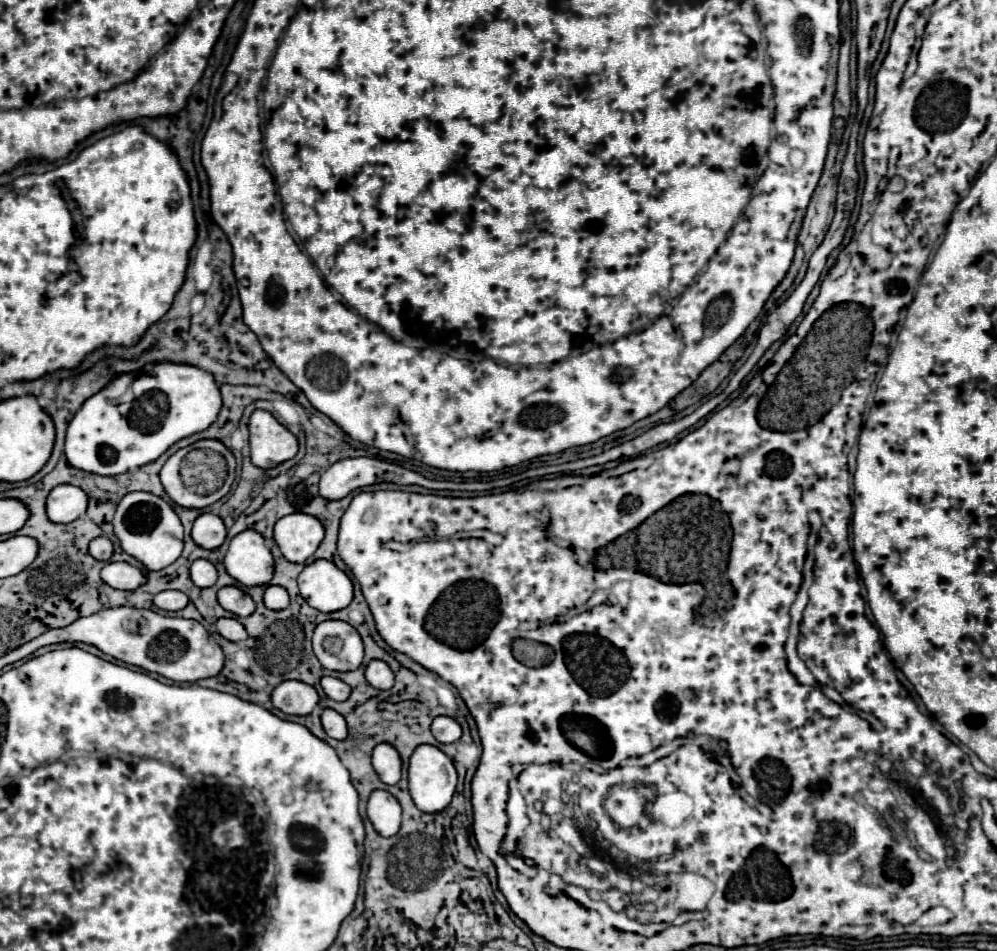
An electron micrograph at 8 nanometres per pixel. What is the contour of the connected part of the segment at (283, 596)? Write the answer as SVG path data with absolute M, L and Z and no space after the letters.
M267 586L263 602L271 610L283 610L289 604L289 594L287 594L287 590L283 586Z

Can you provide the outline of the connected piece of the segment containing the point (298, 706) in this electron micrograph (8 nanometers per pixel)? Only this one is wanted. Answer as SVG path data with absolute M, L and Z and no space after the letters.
M285 680L273 690L271 702L285 714L307 716L317 706L319 696L309 684L303 684L299 680Z

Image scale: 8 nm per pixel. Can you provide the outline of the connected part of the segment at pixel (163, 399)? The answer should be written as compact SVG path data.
M157 362L157 374L125 372L83 402L69 422L65 456L71 466L115 476L155 462L177 440L211 426L221 410L221 392L211 372L175 362Z

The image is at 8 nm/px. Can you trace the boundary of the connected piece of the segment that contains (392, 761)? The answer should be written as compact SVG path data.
M381 742L373 748L373 768L385 784L397 784L401 778L401 756L395 746Z

